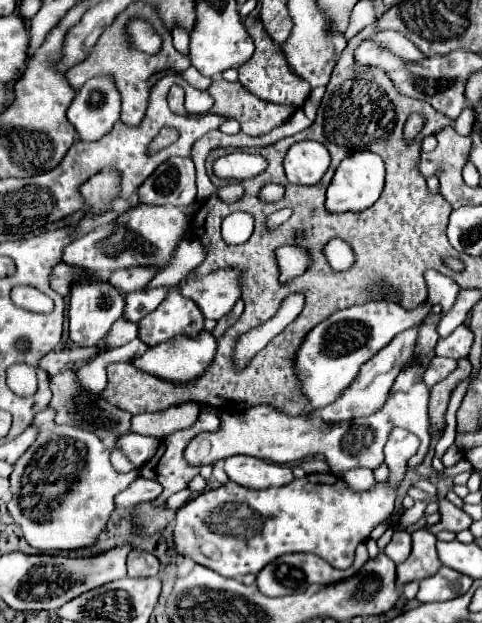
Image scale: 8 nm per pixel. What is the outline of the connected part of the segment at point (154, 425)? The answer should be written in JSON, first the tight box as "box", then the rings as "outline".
{"box":[130,403,200,439],"outline":[[[182,403],[156,413],[140,413],[132,417],[130,431],[138,435],[152,435],[162,439],[164,435],[170,435],[176,429],[192,427],[198,413],[200,409],[196,403]]]}

